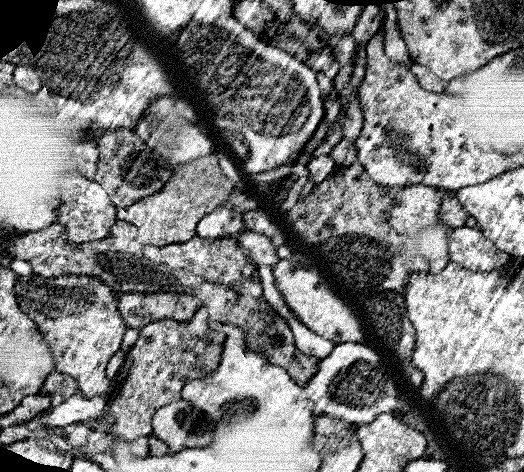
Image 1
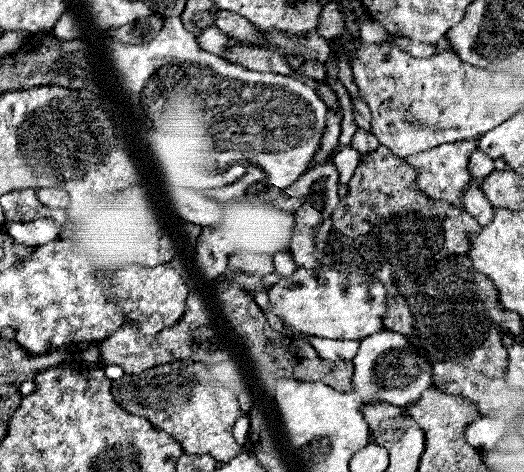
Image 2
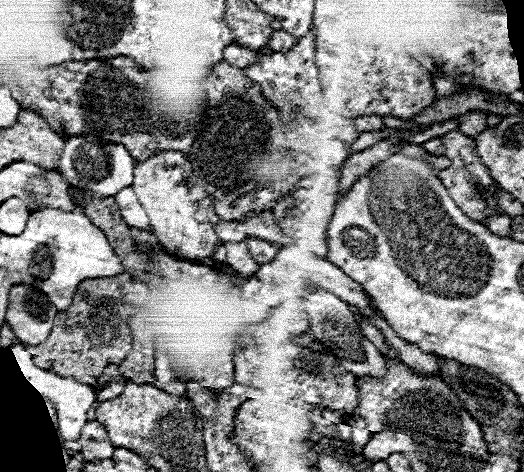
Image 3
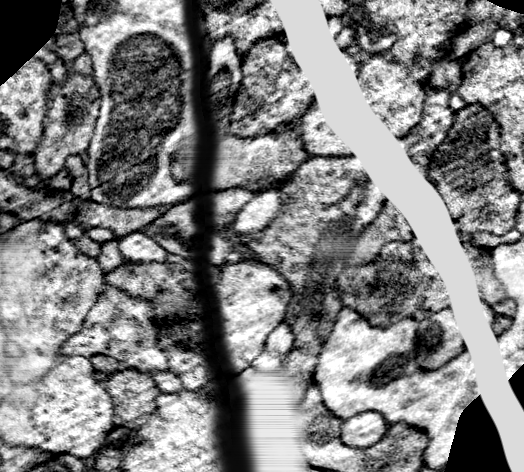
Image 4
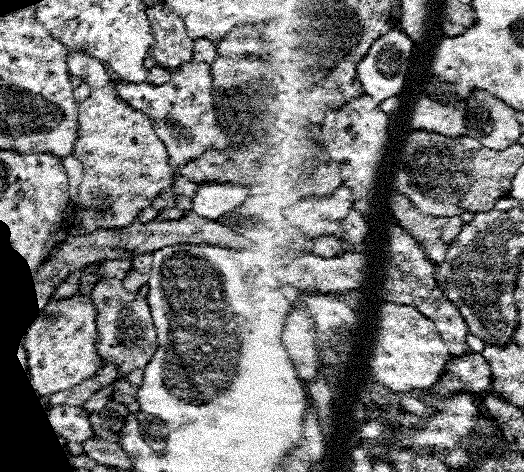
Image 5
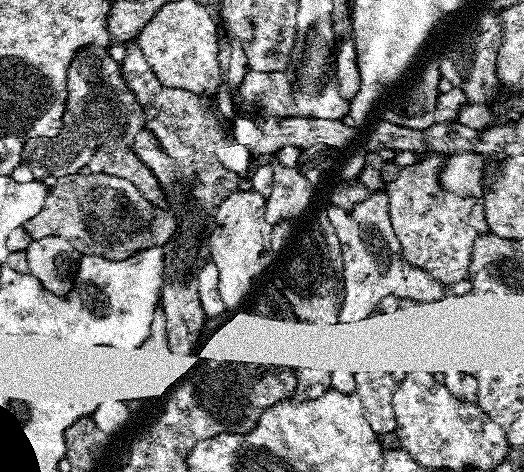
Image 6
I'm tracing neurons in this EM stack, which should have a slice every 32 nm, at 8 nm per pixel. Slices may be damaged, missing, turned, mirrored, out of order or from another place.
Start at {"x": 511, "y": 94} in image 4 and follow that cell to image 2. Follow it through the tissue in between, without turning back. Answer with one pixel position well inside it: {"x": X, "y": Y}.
{"x": 67, "y": 436}

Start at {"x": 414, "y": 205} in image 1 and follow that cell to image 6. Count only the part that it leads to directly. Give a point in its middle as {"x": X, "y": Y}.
{"x": 373, "y": 264}

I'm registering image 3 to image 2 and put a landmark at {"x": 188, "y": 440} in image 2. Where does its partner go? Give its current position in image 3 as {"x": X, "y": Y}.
{"x": 123, "y": 439}

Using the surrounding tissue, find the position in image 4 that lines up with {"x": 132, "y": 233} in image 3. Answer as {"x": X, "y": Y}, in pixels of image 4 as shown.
{"x": 300, "y": 329}

